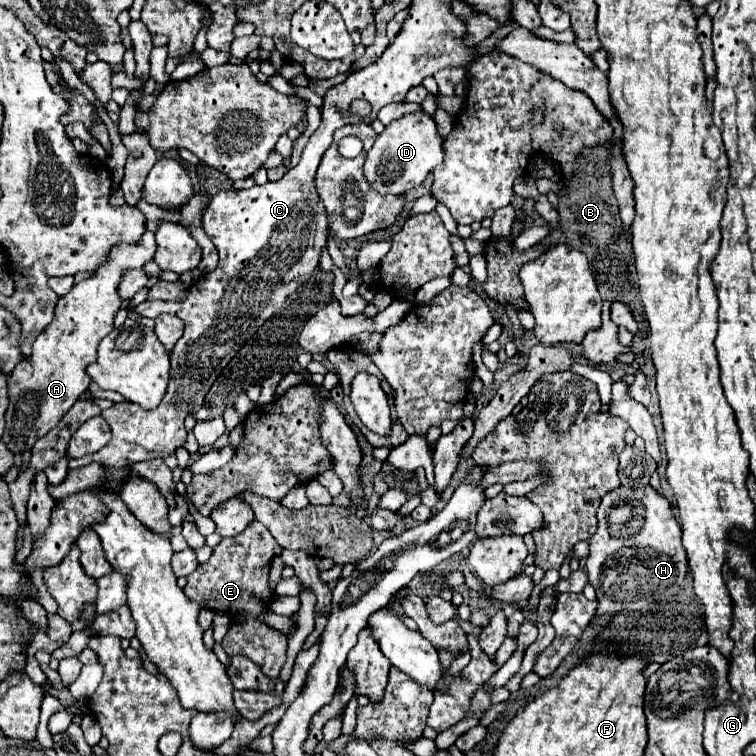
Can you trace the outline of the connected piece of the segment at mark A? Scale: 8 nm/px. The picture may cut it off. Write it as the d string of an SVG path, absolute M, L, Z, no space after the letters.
M145 233L139 245L117 245L109 259L97 269L91 279L79 281L57 303L57 313L51 325L35 339L31 359L21 359L9 375L9 405L5 413L5 433L1 441L13 455L33 449L35 441L45 437L75 401L91 385L85 367L95 361L99 341L113 329L113 317L121 309L117 285L125 269L141 269L155 253L155 235Z

